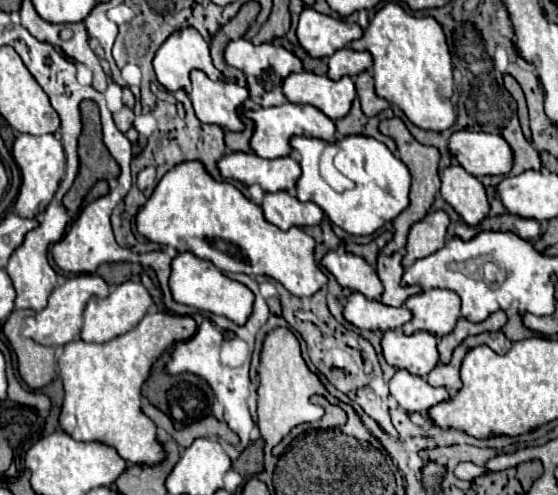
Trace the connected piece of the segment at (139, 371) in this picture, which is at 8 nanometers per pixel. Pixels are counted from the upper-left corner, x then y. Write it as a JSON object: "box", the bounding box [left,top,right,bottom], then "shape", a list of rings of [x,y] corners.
{"box":[58,313,196,465],"shape":[[[152,313],[146,315],[132,331],[114,337],[106,343],[84,343],[84,341],[72,341],[64,347],[64,353],[58,359],[60,377],[64,383],[64,405],[62,415],[72,413],[76,417],[76,427],[70,433],[76,441],[100,441],[118,451],[120,457],[124,457],[132,465],[158,465],[166,459],[166,451],[160,445],[156,437],[156,425],[140,411],[140,399],[142,399],[142,383],[146,381],[152,363],[174,343],[174,341],[186,341],[196,333],[196,321],[192,317],[180,317],[170,313]]]}

